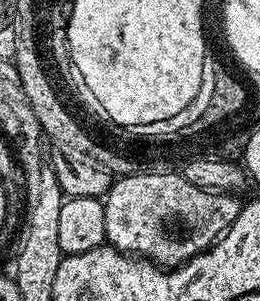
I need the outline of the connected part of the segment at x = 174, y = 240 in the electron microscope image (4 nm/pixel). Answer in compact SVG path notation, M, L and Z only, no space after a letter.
M149 169L139 175L123 175L112 180L109 192L103 195L105 204L105 237L108 246L127 255L148 259L162 269L181 266L213 246L235 221L239 210L236 198L214 193L204 187L191 185L184 174L169 169Z

